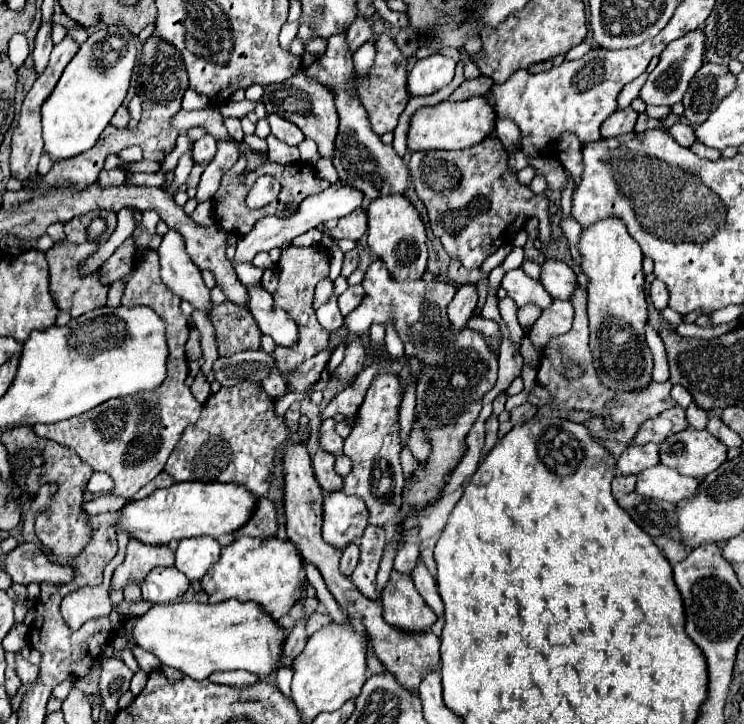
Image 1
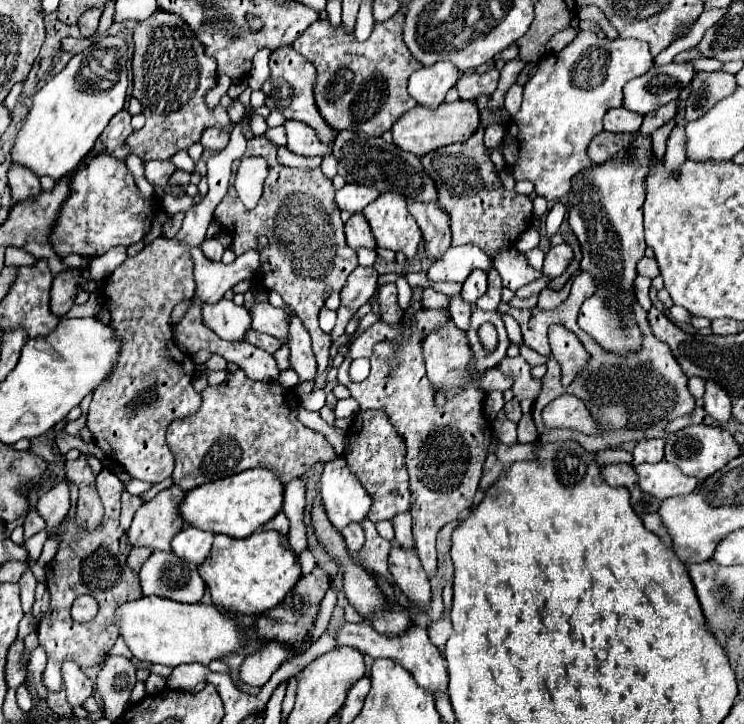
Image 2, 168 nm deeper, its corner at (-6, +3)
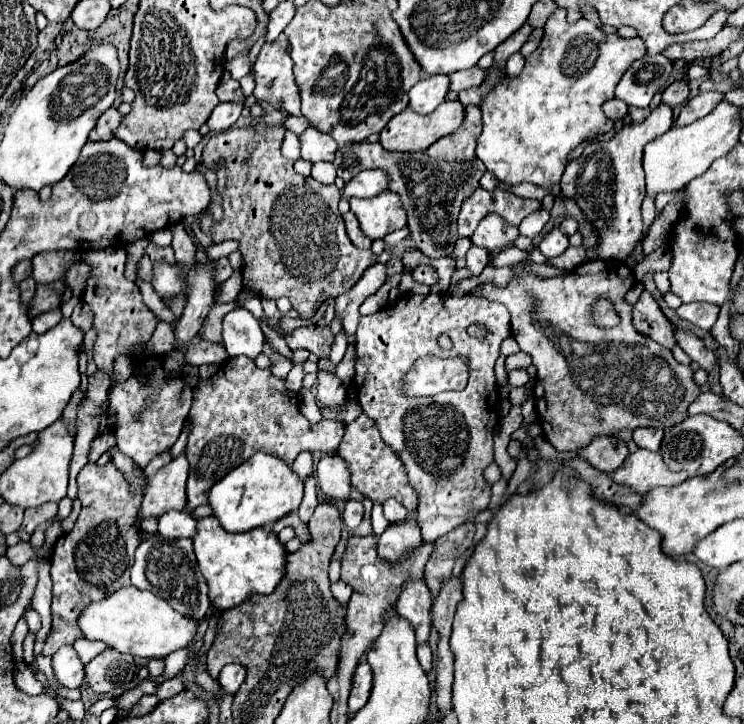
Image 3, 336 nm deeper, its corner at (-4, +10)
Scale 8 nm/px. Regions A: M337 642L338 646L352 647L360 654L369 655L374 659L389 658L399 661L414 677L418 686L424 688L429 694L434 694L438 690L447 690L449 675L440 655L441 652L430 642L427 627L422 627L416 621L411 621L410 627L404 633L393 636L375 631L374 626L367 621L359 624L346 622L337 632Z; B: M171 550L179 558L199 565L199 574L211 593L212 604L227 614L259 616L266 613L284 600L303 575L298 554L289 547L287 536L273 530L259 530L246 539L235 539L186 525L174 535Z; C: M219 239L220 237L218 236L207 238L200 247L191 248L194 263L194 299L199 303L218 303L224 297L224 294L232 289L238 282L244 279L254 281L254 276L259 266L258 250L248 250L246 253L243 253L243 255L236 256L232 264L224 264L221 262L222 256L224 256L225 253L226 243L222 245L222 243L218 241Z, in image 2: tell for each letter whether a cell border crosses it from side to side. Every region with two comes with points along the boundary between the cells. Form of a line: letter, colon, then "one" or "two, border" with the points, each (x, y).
A: one
B: two, border (215, 534), (209, 552), (200, 565)
C: two, border (198, 248), (211, 260), (220, 262)

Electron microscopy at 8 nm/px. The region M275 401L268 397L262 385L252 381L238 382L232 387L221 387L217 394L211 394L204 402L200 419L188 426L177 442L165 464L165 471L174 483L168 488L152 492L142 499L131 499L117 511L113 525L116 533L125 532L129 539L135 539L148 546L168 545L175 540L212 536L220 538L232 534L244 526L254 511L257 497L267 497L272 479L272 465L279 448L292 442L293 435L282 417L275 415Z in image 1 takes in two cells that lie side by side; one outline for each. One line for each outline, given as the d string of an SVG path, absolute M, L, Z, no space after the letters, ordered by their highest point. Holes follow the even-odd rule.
M252 381L221 387L204 402L200 419L181 435L166 461L166 473L174 482L236 484L256 497L269 496L273 461L279 448L293 440L283 418L275 415L274 404L262 385Z
M198 481L174 482L168 488L152 492L142 499L131 499L117 511L113 525L116 533L125 532L148 546L168 545L175 540L212 536L220 538L244 526L254 511L257 497L244 486Z

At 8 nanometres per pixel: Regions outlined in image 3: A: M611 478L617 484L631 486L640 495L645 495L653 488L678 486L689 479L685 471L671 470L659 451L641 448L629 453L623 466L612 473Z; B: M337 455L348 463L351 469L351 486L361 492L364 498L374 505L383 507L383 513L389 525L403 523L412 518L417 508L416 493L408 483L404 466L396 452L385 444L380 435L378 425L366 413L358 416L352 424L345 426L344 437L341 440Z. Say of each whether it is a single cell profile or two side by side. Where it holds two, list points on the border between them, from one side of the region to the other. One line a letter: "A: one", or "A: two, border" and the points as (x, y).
A: one
B: two, border (382, 506), (388, 499), (392, 498), (401, 503), (411, 514)

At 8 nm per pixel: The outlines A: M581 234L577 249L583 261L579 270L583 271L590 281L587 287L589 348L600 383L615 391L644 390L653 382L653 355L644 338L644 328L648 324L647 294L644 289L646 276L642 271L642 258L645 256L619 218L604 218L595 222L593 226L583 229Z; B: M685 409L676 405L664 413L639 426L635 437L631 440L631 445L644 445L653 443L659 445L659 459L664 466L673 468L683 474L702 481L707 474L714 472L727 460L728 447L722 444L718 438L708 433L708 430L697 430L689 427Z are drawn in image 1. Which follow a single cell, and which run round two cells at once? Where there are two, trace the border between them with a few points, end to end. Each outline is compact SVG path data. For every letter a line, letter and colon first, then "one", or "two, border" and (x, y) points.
A: one
B: two, border (688, 427), (676, 433), (671, 433), (659, 445)

